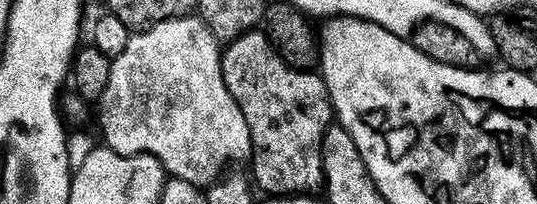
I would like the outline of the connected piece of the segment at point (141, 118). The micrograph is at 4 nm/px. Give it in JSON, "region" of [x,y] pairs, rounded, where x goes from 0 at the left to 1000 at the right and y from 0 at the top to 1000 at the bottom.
{"region":[[[367,78],[315,88],[251,162],[231,255],[207,299],[201,431],[194,431],[188,520],[188,691],[196,711],[220,755],[291,765],[311,858],[330,887],[382,922],[410,868],[426,794],[456,799],[466,770],[466,652],[454,549],[447,549],[413,387],[410,211]]]}

